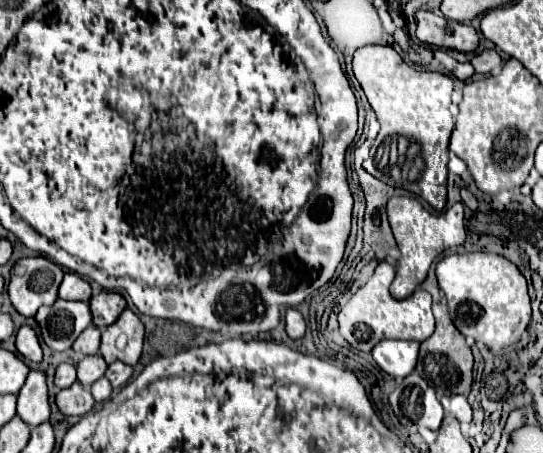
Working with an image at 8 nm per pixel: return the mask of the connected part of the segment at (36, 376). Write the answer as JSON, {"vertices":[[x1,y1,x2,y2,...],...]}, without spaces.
{"vertices":[[31,370,25,386,17,396,17,416,31,428,49,420,49,396,45,374]]}

